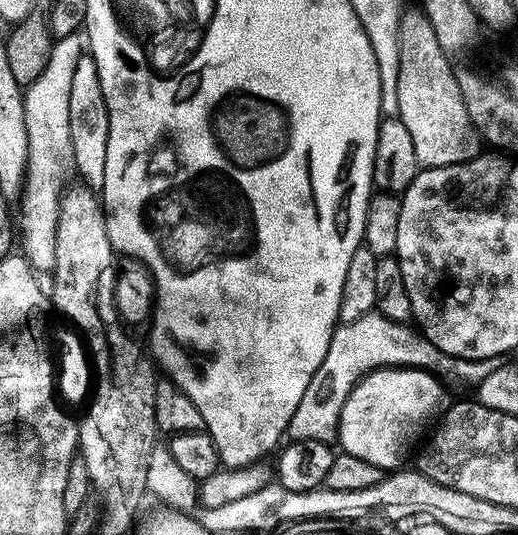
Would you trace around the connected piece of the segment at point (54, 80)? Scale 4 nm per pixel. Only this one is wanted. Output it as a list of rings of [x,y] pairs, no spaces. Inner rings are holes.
[[[78,33],[67,35],[64,38],[58,39],[51,47],[51,55],[49,56],[48,63],[45,64],[44,71],[37,76],[34,83],[26,87],[23,95],[24,102],[24,118],[25,128],[28,130],[28,160],[26,178],[23,180],[23,190],[21,193],[21,203],[23,202],[23,215],[18,215],[17,222],[23,225],[23,250],[21,250],[22,257],[26,258],[31,263],[32,267],[36,271],[42,272],[42,270],[50,271],[55,264],[55,228],[57,226],[57,216],[59,215],[59,199],[63,197],[63,191],[65,189],[65,183],[63,181],[67,178],[67,166],[69,170],[69,163],[72,161],[71,156],[71,133],[69,132],[69,91],[73,89],[73,68],[77,68],[77,60],[84,57],[85,54],[85,42]]]

